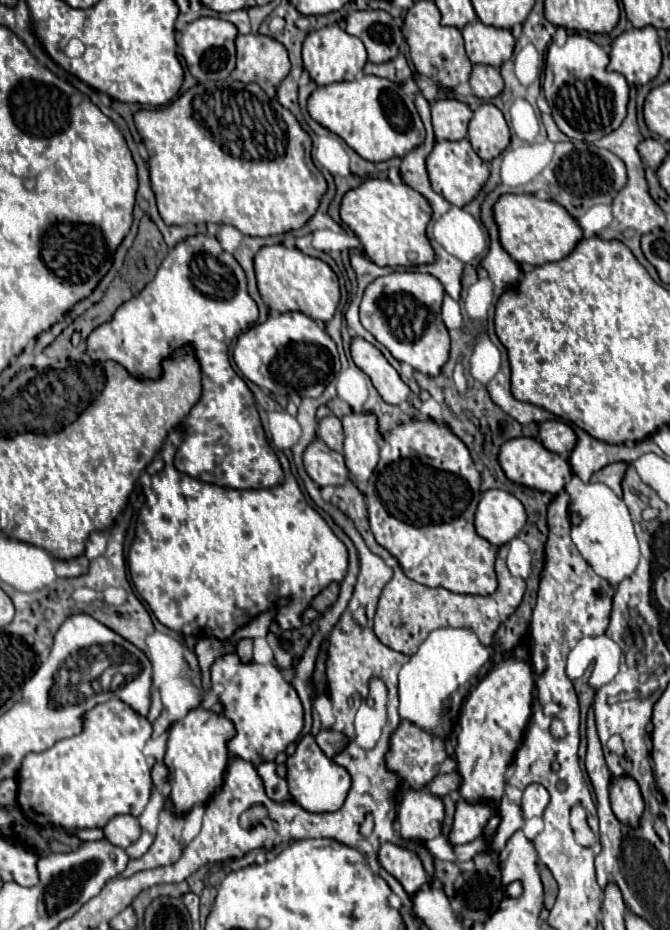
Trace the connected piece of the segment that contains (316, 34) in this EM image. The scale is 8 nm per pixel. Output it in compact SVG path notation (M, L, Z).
M323 27L307 35L303 43L303 63L317 85L333 85L333 83L353 81L355 77L359 77L363 65L367 63L367 51L363 43L359 43L359 39L347 35L341 27Z

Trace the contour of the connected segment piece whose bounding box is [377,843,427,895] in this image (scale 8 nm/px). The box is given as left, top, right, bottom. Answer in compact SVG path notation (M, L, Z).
M383 843L379 847L377 857L379 857L379 863L403 885L403 889L409 895L411 891L417 891L427 883L427 873L415 851L409 851L393 843Z

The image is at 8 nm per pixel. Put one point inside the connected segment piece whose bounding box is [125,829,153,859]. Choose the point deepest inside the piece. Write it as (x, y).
(137, 848)

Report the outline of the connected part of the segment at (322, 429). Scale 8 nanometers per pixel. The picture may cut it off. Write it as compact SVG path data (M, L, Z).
M329 415L329 417L325 417L325 419L319 421L317 437L321 441L325 441L329 449L343 451L343 439L345 439L345 435L343 435L343 429L341 429L341 421L335 415Z

